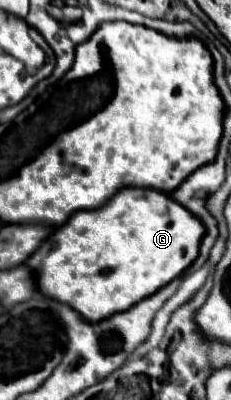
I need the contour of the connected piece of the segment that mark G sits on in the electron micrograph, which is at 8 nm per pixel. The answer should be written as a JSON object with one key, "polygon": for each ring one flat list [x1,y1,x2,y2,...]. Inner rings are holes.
{"polygon":[[126,187,126,191,118,191,118,195,100,209,74,213,62,227,58,227,58,231,54,231,54,241,46,239,26,265,30,265,38,275,38,289,44,295,68,303,86,321,96,323,112,313,130,309,134,303,154,295,160,287,182,275,198,257,202,237,202,221,170,195,162,191,138,191,138,187]]}

